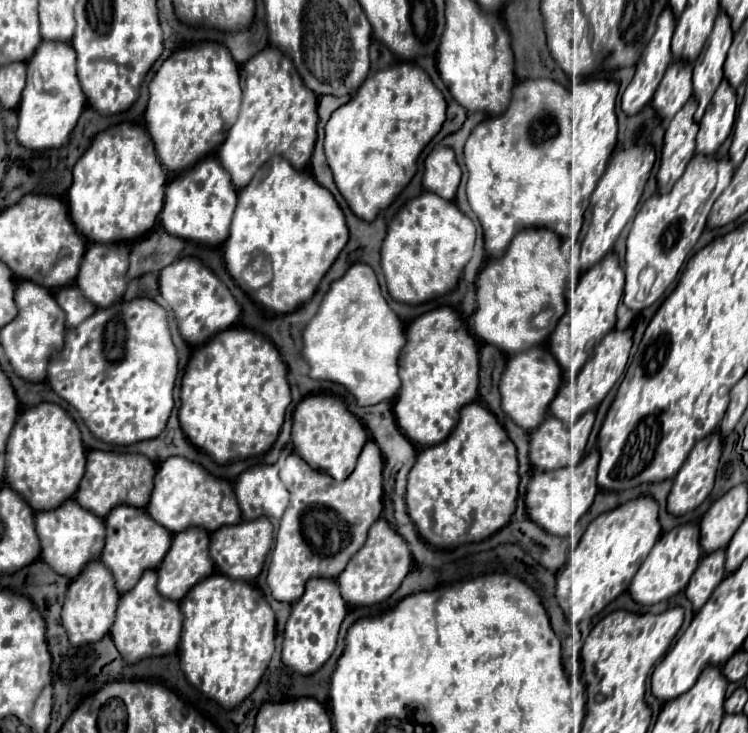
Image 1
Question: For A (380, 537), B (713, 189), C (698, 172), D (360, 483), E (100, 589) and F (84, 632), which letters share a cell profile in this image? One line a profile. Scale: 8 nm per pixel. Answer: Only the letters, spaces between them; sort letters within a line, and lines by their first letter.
A
B C
D
E F

